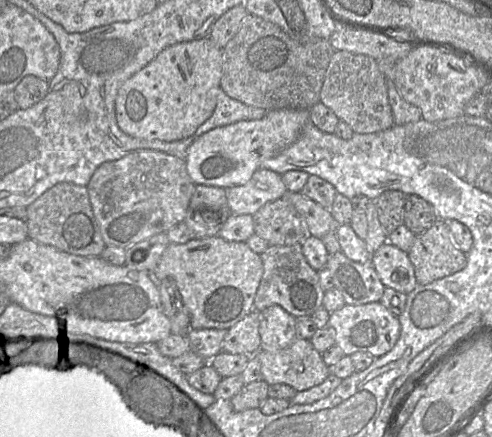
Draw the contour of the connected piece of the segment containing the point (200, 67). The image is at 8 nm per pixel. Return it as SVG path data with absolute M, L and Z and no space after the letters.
M209 37L181 42L162 50L118 90L116 121L128 136L173 142L192 136L217 105L222 77L222 49Z

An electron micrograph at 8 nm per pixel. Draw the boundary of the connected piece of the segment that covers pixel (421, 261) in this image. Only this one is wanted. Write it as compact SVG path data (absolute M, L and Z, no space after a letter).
M437 220L424 233L416 235L408 256L418 284L454 274L467 264L467 254L455 244L444 220Z

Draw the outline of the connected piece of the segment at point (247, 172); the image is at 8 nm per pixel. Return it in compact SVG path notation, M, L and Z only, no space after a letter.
M283 108L267 110L266 115L258 120L239 121L212 129L196 139L189 147L185 159L188 174L196 185L207 185L225 189L244 185L251 179L255 171L261 168L264 160L276 156L295 142L309 121L309 109Z

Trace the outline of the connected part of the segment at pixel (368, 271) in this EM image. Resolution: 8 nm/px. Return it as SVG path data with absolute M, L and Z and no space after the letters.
M340 251L329 256L325 267L332 275L334 287L342 293L345 304L362 305L381 300L385 285L371 263L353 261Z

